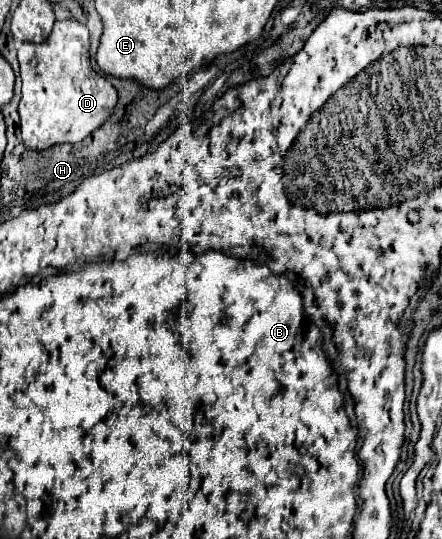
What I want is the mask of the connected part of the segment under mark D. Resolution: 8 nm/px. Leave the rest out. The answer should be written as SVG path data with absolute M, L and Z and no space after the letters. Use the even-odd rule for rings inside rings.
M77 20L55 22L53 32L43 44L21 44L17 58L23 80L19 116L27 148L45 150L55 144L81 142L113 112L117 92L105 76L91 68L89 32Z

